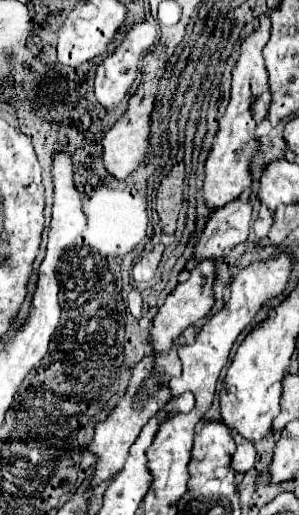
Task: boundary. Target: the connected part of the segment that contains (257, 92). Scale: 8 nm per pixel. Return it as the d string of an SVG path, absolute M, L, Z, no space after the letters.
M260 17L260 27L242 43L240 59L232 73L232 99L224 117L220 119L220 129L214 137L210 155L206 159L204 171L204 201L210 207L222 207L228 201L234 201L244 191L252 187L252 159L260 153L260 141L256 137L256 121L252 117L252 103L268 89L266 63L262 59L262 49L270 37L270 17Z

